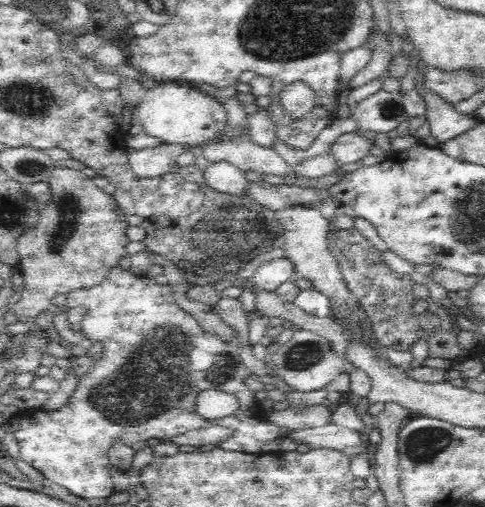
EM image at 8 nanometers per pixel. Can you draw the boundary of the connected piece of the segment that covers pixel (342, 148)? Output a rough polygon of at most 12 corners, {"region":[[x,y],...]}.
{"region":[[355,130],[341,134],[329,151],[339,166],[369,156],[373,138]]}

